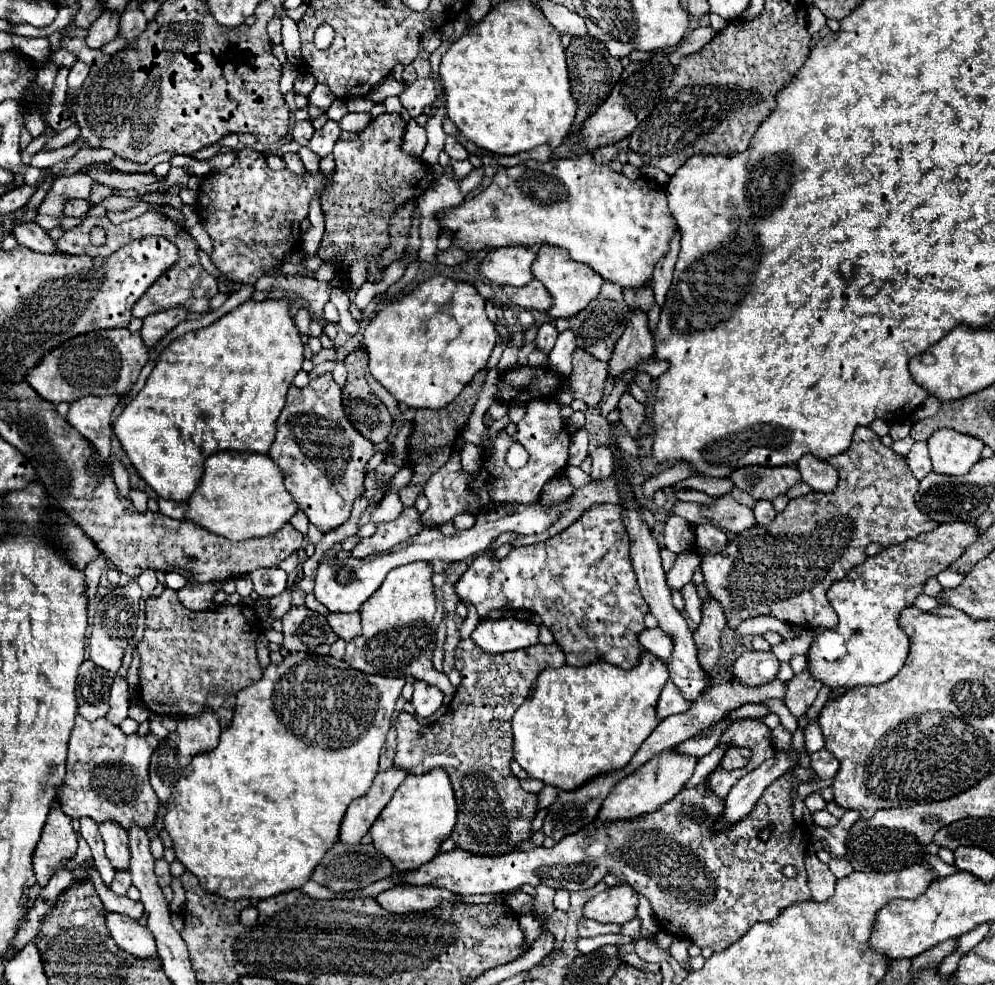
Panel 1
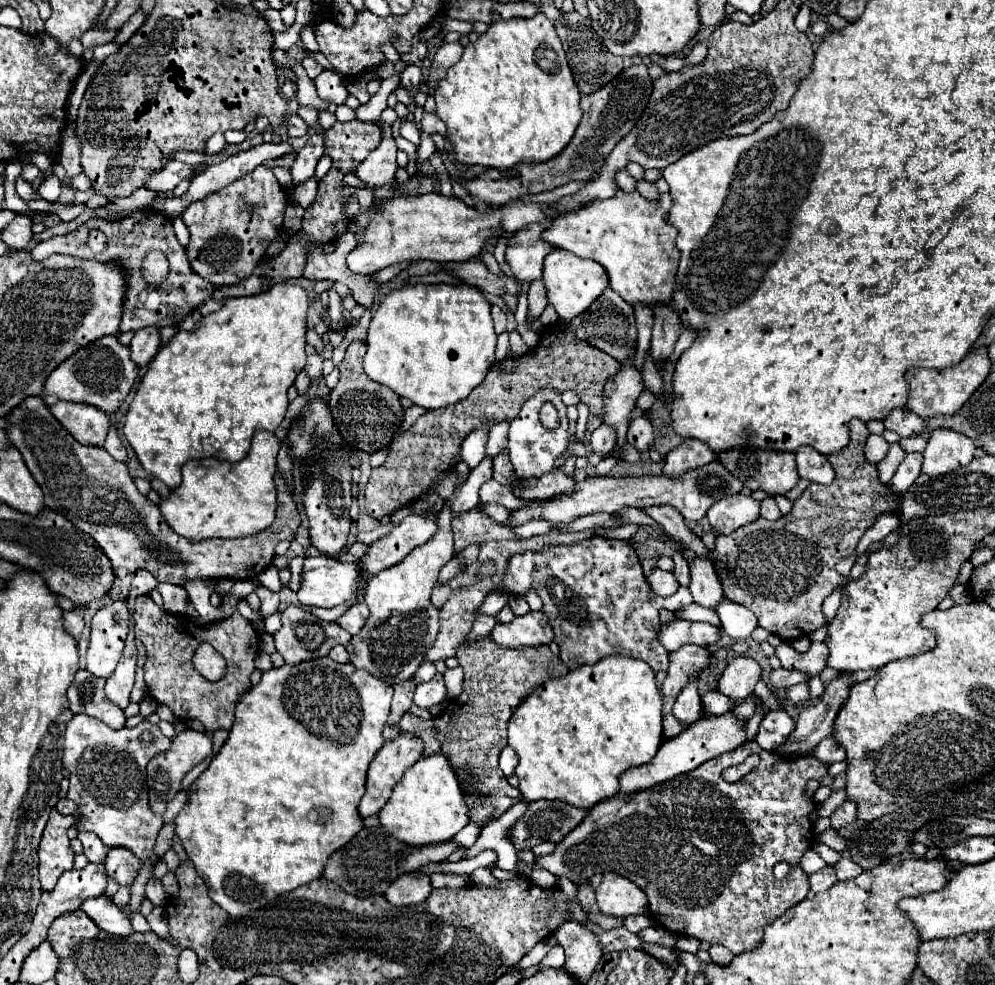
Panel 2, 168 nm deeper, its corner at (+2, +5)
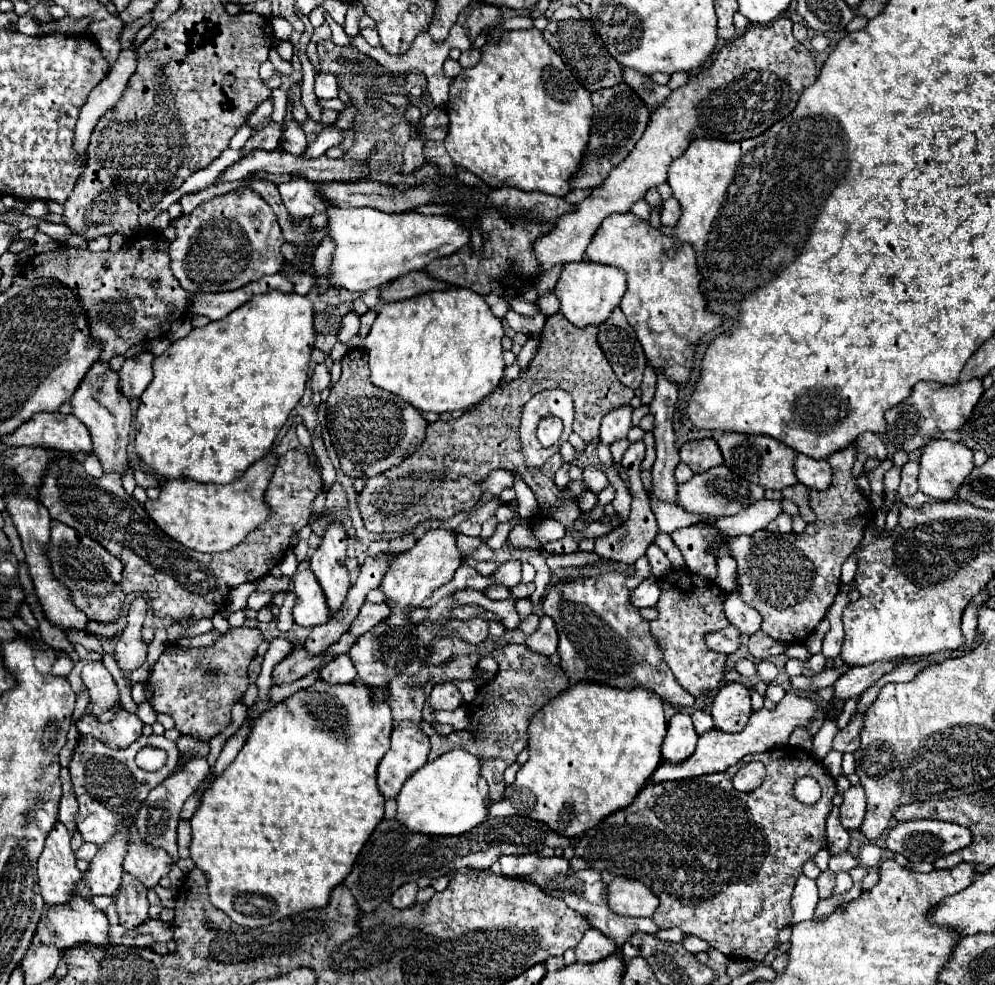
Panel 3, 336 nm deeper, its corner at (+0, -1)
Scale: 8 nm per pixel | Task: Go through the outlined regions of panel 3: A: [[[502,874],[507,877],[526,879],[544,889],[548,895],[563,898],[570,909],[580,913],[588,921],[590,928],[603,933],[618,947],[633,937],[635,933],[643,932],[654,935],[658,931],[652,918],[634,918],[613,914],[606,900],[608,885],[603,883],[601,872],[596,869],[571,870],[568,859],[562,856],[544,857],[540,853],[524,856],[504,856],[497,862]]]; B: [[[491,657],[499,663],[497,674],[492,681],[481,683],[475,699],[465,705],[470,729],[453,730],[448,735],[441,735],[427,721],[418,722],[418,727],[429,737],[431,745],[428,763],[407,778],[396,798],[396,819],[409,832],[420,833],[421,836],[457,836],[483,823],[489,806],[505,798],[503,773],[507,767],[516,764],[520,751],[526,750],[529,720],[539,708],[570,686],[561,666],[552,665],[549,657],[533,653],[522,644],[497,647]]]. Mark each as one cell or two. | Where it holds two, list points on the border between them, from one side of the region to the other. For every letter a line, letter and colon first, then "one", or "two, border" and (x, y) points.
A: one
B: two, border (428, 762), (451, 749), (470, 752), (477, 759), (485, 779), (485, 803), (488, 806)

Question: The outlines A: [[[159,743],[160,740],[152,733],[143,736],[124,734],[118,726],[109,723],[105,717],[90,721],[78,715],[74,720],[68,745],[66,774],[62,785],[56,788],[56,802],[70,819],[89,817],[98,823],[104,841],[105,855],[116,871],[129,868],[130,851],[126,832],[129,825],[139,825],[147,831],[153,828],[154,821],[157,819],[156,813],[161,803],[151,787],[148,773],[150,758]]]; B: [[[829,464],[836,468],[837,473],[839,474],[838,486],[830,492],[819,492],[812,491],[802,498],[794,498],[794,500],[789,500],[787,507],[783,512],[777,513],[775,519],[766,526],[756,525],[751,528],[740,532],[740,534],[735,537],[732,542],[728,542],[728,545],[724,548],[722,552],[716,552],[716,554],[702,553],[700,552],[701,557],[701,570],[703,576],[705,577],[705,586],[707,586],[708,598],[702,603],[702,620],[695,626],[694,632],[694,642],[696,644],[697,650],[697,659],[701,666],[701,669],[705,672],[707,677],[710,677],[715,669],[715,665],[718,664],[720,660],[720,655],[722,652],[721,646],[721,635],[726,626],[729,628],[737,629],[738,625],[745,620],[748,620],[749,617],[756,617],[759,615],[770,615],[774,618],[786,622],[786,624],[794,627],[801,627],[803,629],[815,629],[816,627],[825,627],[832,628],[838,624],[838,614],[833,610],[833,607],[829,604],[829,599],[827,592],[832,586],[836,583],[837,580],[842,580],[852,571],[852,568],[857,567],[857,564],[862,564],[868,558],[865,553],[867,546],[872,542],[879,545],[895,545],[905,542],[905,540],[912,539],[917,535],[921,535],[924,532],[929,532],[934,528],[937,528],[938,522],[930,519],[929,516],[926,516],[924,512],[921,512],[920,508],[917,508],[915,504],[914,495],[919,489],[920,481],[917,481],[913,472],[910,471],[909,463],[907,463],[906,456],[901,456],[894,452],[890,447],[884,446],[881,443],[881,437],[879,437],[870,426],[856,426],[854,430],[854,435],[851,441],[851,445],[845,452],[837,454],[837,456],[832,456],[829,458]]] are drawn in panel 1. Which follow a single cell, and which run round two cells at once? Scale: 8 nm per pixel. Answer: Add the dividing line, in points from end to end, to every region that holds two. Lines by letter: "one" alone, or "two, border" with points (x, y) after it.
A: two, border (98, 823), (112, 819), (125, 829)
B: two, border (708, 598), (714, 599), (722, 608), (727, 625)

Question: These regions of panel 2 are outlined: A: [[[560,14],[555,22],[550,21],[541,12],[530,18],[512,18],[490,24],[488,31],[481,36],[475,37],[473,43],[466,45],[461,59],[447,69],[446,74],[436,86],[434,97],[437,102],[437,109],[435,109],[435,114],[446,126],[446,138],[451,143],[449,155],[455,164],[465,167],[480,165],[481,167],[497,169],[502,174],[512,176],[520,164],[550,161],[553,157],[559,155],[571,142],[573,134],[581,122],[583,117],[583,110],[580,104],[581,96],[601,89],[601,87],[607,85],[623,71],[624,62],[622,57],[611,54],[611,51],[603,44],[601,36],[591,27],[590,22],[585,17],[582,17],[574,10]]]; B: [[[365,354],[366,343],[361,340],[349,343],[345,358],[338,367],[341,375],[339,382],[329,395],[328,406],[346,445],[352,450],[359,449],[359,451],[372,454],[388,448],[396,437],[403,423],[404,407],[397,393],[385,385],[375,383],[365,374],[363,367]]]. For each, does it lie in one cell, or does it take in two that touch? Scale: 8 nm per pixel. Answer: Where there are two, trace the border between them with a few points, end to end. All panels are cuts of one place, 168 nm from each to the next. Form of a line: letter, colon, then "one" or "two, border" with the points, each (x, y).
A: two, border (553, 22), (552, 25), (564, 51), (574, 83), (582, 94)
B: one

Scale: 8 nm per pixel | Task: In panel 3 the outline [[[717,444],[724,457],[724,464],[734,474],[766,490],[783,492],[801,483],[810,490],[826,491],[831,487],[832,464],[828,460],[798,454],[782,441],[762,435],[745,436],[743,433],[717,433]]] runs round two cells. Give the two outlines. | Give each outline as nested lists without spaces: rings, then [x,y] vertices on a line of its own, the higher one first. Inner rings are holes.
[[[717,433],[717,444],[724,457],[724,464],[734,474],[766,490],[783,492],[798,483],[794,462],[798,454],[782,441],[762,435],[745,436],[743,433]]]
[[[797,454],[794,470],[798,482],[810,490],[826,491],[831,487],[832,468],[828,460],[817,460],[813,457]]]

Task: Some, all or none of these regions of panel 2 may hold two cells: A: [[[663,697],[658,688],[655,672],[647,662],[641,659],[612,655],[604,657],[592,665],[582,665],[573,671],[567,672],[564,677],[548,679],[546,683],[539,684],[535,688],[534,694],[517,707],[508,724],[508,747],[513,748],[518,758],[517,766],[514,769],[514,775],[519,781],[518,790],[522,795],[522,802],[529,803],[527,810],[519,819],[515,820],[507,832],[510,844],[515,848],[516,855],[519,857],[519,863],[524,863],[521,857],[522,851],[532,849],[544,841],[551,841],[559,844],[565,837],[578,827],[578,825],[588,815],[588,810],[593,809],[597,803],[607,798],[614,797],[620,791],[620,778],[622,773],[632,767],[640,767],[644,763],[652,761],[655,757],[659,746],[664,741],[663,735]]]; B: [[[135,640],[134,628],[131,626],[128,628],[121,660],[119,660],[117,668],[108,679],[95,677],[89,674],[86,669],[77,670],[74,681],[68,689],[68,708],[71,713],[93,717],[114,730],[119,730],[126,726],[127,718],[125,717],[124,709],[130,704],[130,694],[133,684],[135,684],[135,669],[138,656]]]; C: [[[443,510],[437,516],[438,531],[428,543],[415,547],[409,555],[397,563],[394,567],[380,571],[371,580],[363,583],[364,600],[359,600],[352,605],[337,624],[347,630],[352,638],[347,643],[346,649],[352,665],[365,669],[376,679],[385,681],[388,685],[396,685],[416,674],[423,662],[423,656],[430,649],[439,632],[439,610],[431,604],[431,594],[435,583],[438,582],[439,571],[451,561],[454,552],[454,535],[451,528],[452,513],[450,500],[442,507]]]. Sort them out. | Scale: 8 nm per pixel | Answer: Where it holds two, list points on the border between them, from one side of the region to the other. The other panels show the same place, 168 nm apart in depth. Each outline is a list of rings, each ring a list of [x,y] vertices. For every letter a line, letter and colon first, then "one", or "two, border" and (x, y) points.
A: two, border (529, 803), (539, 799), (557, 799), (587, 810)
B: two, border (106, 679), (103, 687), (104, 694), (123, 710)
C: two, border (364, 600), (369, 613), (361, 628), (352, 636)

